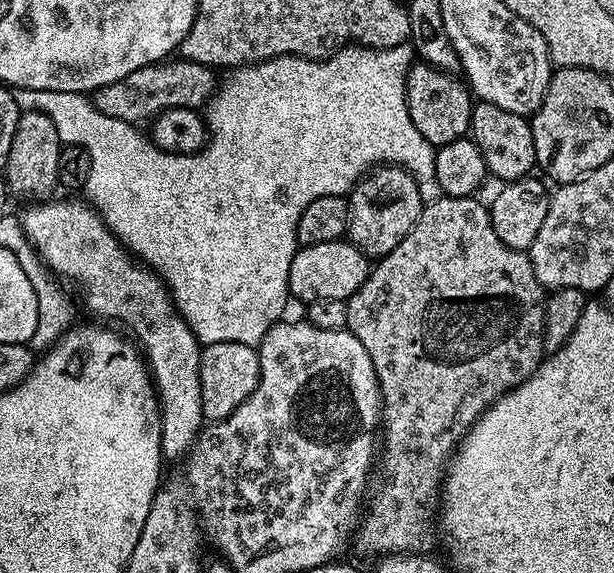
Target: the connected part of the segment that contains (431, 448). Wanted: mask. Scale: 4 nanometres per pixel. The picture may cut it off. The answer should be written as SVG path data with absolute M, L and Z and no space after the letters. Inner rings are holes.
M444 195L438 201L427 204L423 213L418 217L418 221L414 225L414 229L410 229L410 233L406 233L406 237L402 237L402 241L398 241L398 245L393 249L389 255L383 256L379 260L380 263L371 268L368 273L368 279L363 283L360 288L354 292L349 299L348 304L348 325L347 330L351 331L354 337L358 337L358 341L362 341L362 349L366 349L366 353L370 353L370 361L374 365L374 373L376 374L376 380L380 386L380 405L382 408L382 459L384 455L384 479L385 483L377 489L376 492L371 492L370 498L366 503L366 510L363 512L362 518L358 523L358 530L354 535L354 547L356 543L356 551L360 555L376 555L375 557L387 557L390 555L402 555L405 553L428 553L435 543L438 543L438 508L440 506L440 488L443 484L444 477L446 474L446 468L452 458L453 451L456 450L460 445L461 439L463 439L465 433L471 429L479 420L480 415L486 410L490 404L494 401L498 401L507 393L507 391L513 391L515 387L522 381L526 381L530 378L535 371L540 368L542 360L545 358L546 352L544 350L544 304L546 302L546 289L538 281L538 277L534 273L532 268L532 260L528 258L527 254L522 251L515 251L510 249L510 245L506 245L498 237L498 233L494 233L494 225L492 224L492 212L487 206L484 207L479 203L479 198L469 197L463 199L462 197L450 197Z

